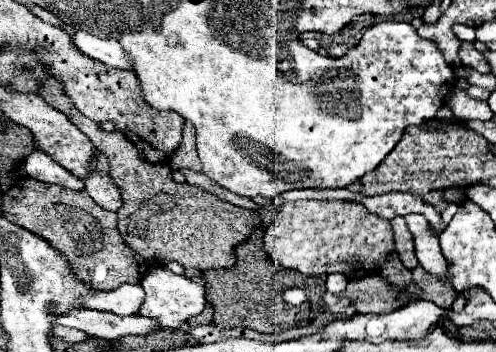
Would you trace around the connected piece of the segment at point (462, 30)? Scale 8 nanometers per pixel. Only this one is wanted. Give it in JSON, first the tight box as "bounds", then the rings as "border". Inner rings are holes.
{"bounds":[453,24,476,42],"border":[[[455,24],[453,26],[453,32],[462,41],[474,42],[476,40],[475,28],[470,28],[470,26]]]}

